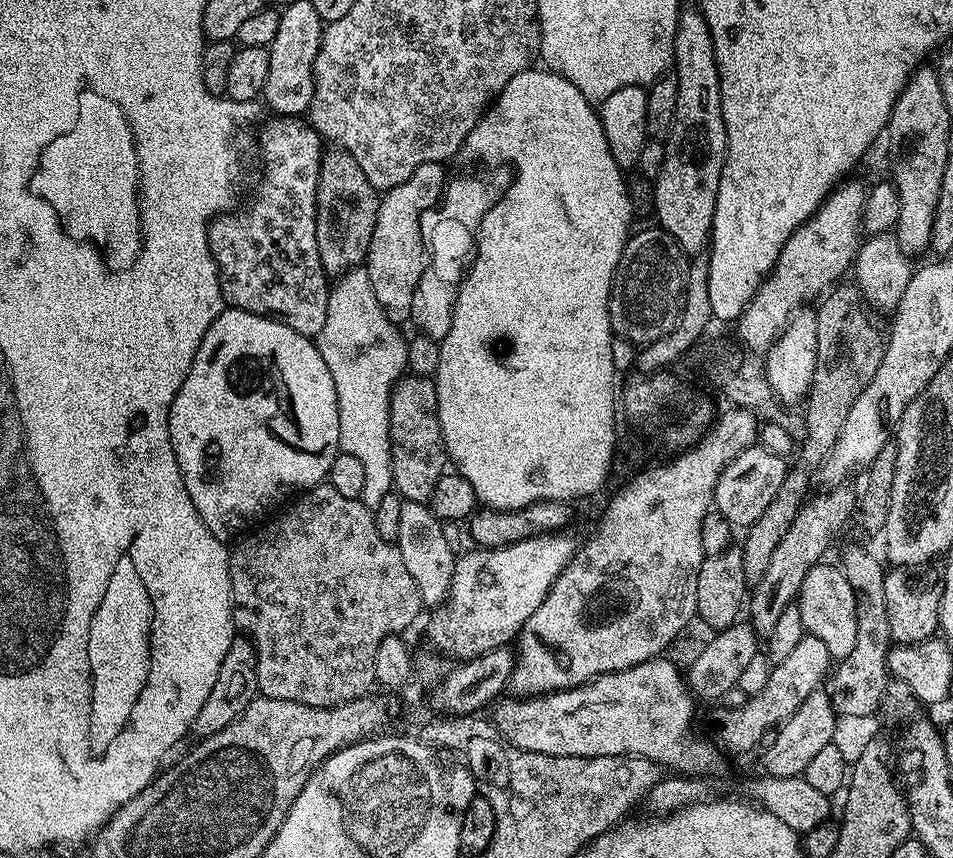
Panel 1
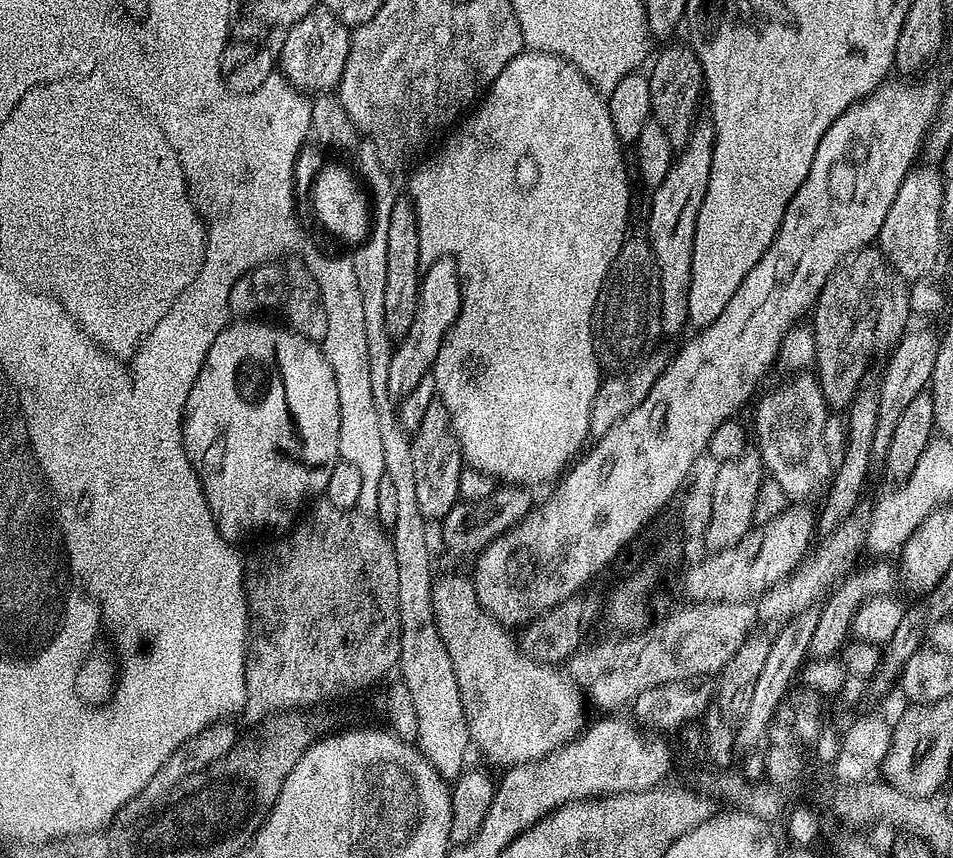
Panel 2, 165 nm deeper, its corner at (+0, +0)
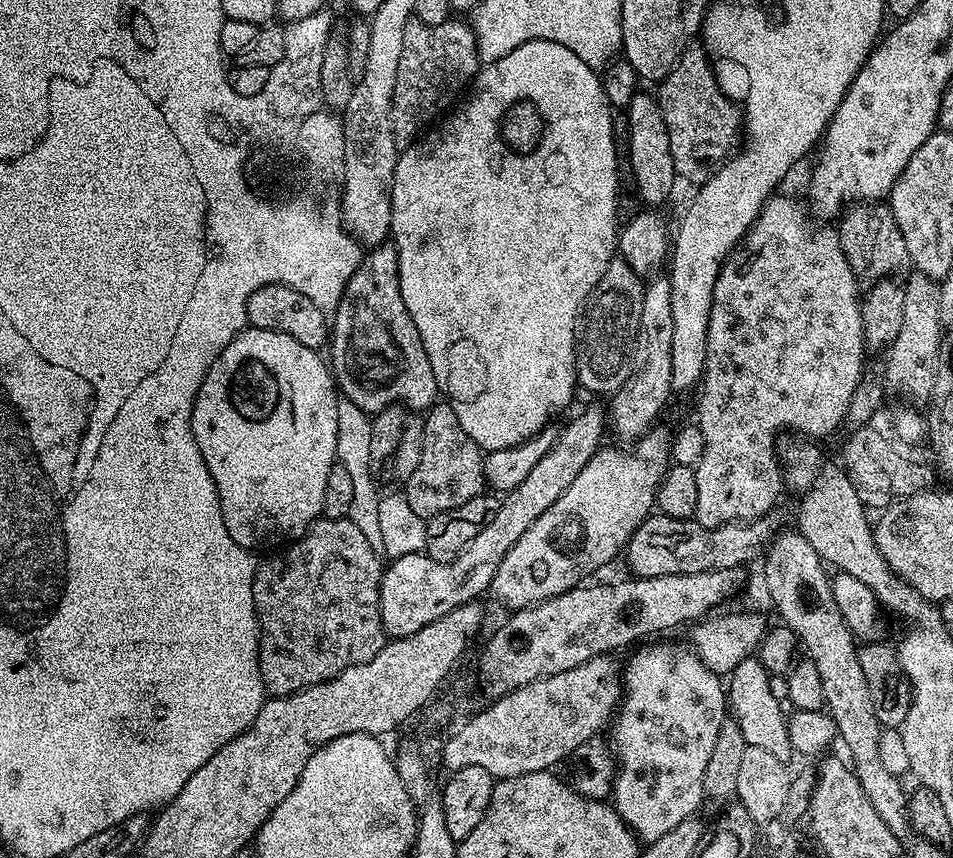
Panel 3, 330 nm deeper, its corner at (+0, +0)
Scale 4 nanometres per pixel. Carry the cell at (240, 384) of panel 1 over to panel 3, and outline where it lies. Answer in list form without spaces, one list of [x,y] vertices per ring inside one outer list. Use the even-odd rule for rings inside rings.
[[[248,326],[229,342],[226,350],[222,350],[222,354],[218,354],[218,358],[214,358],[214,362],[198,390],[196,401],[192,407],[194,442],[198,442],[198,450],[202,450],[206,470],[210,470],[210,478],[214,478],[216,483],[226,530],[230,530],[230,538],[234,538],[234,542],[238,542],[238,546],[257,550],[256,548],[264,548],[267,544],[281,543],[280,545],[283,545],[285,542],[295,542],[308,533],[308,527],[314,521],[321,519],[324,511],[322,494],[326,494],[326,478],[330,474],[330,466],[337,463],[338,389],[325,357],[323,360],[320,355],[321,353],[317,349],[302,346],[302,342],[290,338],[290,334]]]

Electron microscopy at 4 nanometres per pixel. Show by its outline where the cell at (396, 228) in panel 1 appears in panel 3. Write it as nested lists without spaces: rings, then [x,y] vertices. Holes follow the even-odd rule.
[[[388,242],[371,249],[361,259],[350,282],[346,282],[342,302],[338,302],[336,315],[330,320],[331,348],[330,371],[339,395],[354,402],[354,406],[363,412],[375,414],[392,405],[401,405],[408,410],[427,410],[437,403],[438,389],[434,370],[430,370],[430,358],[426,358],[418,326],[414,326],[414,318],[410,318],[406,302],[402,302],[402,290],[398,286],[398,250],[395,244]]]

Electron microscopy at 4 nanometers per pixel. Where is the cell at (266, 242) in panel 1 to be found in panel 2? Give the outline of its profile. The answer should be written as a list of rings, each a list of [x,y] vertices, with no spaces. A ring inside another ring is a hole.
[[[277,258],[259,264],[234,282],[228,306],[231,315],[245,320],[258,320],[297,332],[313,342],[326,338],[326,310],[322,306],[320,288],[312,277],[312,270],[303,259]]]

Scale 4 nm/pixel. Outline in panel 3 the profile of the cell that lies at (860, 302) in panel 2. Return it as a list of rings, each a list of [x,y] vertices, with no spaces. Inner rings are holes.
[[[853,203],[839,217],[838,231],[842,254],[846,254],[846,262],[850,262],[850,270],[854,270],[857,281],[900,278],[913,271],[910,250],[906,250],[906,238],[902,238],[902,230],[898,230],[891,203]]]

